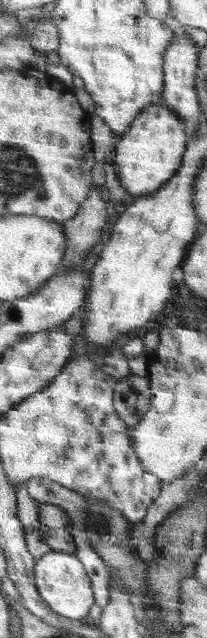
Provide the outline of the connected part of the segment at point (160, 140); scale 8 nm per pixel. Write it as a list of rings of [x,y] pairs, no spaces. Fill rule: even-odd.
[[[162,101],[145,109],[136,123],[133,124],[133,127],[123,138],[119,138],[116,141],[117,154],[113,160],[116,174],[121,179],[123,187],[129,193],[129,197],[136,200],[159,192],[171,179],[175,178],[177,171],[181,170],[181,167],[184,166],[184,158],[188,150],[190,136],[186,121],[181,117],[181,114]]]

